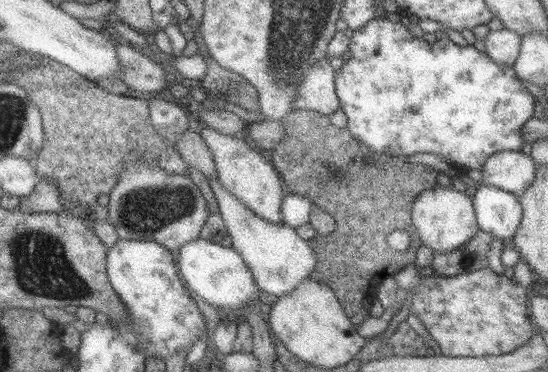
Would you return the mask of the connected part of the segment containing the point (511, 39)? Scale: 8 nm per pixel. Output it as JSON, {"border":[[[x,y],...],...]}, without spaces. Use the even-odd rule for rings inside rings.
{"border":[[[506,29],[490,31],[485,39],[486,54],[496,64],[512,66],[519,59],[521,37],[517,32]]]}

